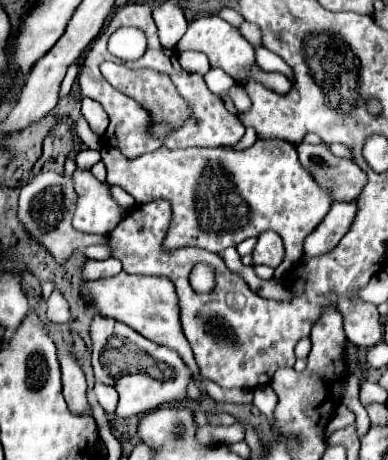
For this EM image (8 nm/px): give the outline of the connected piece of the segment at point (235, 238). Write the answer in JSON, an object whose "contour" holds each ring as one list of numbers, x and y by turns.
{"contour":[[258,138,254,146,246,150,232,150,226,146,170,150,162,146,160,150,144,154,134,160,124,158,114,147,104,146,100,154,107,171,107,183,124,188,136,200,136,204,148,204,158,198,168,200,172,204,172,220,168,226,168,234,162,242,164,250,196,246,220,254,230,246,238,246,242,240,250,236,258,236,264,230,274,230,284,240,284,248,286,248,282,268,276,268,274,272,278,280,282,280,286,272,290,272,292,266,302,258,302,240,322,222,322,218,328,214,332,206,328,192,322,190,308,174,308,170,300,166,296,146,288,144,286,140]]}

